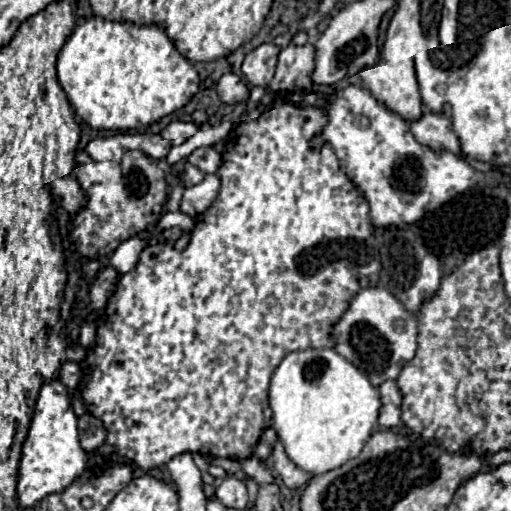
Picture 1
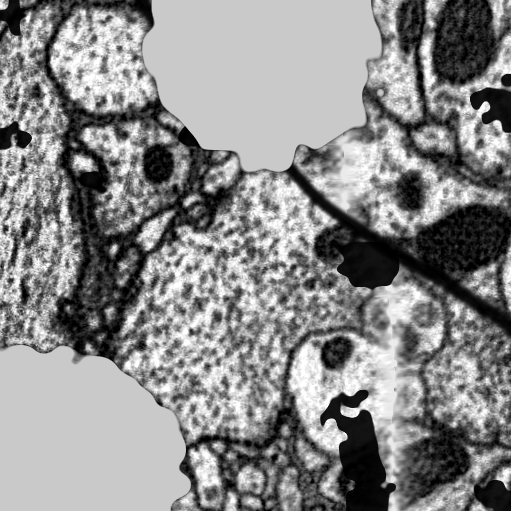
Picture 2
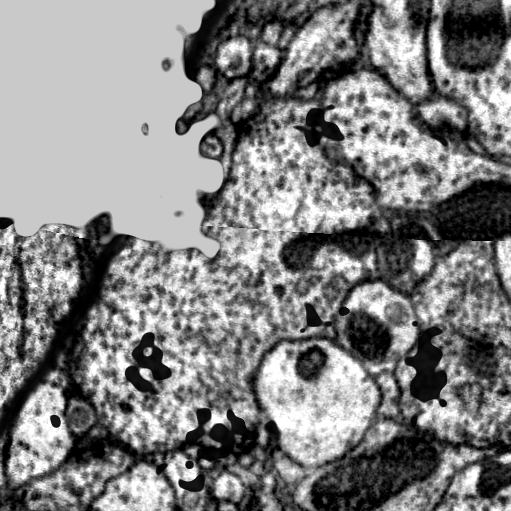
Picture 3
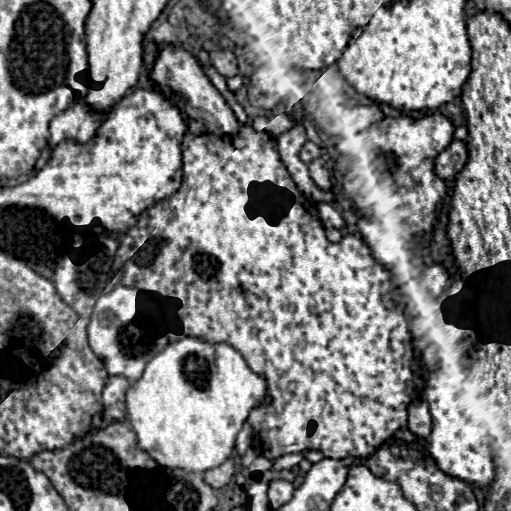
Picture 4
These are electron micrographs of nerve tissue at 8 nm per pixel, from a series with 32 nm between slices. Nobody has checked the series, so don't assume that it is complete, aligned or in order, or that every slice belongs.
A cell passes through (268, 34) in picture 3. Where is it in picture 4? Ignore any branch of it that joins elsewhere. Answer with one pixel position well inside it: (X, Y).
(225, 61)

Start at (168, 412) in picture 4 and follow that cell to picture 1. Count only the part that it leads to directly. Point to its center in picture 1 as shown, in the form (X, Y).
(324, 409)

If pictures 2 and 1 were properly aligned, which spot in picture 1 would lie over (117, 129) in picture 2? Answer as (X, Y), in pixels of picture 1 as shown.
(121, 143)

